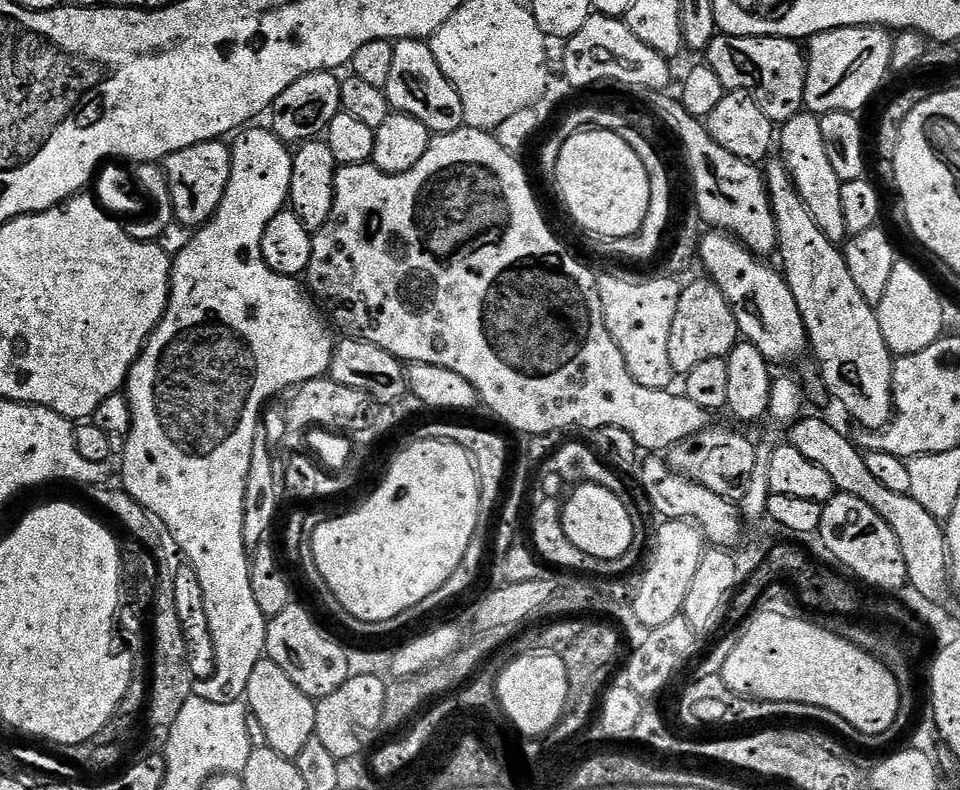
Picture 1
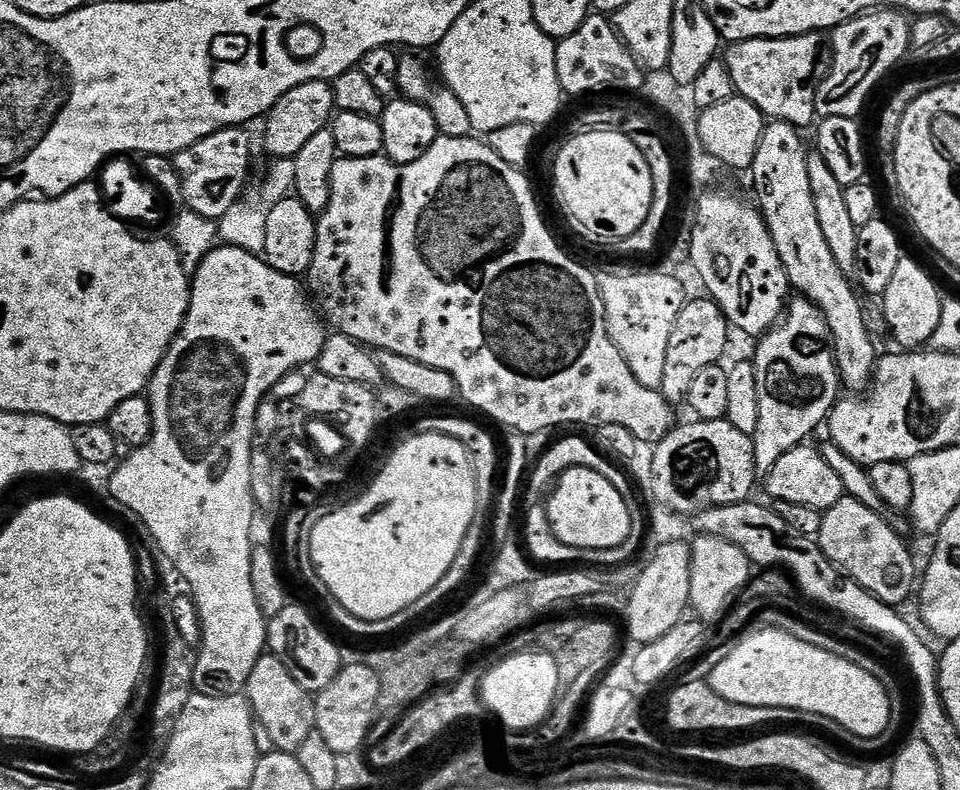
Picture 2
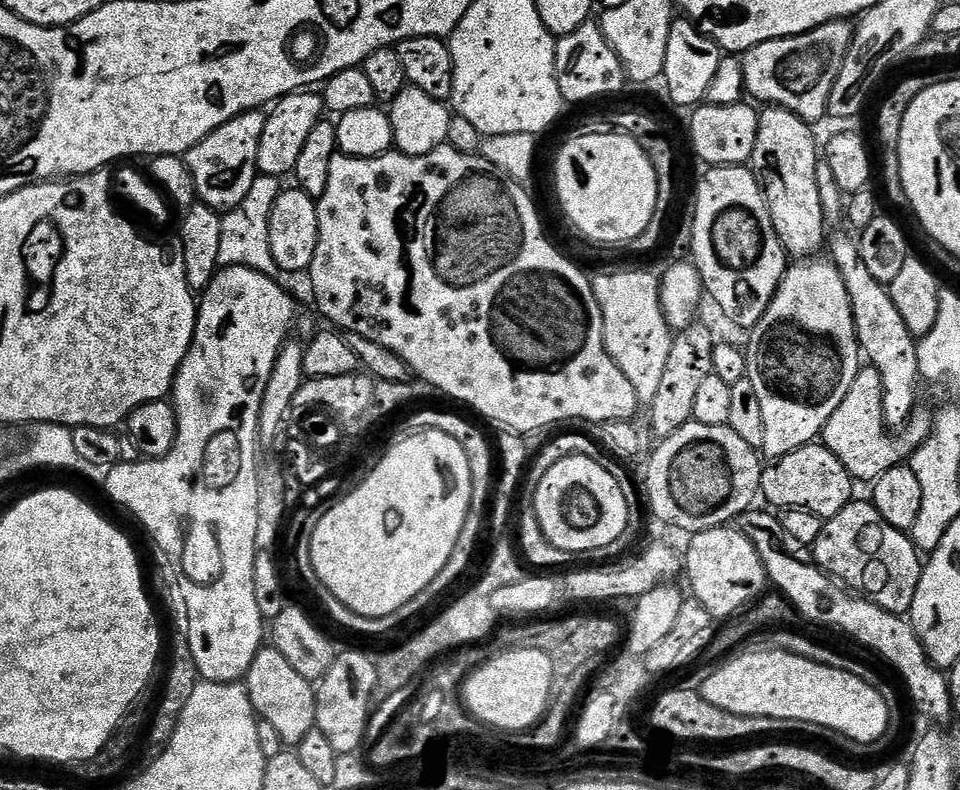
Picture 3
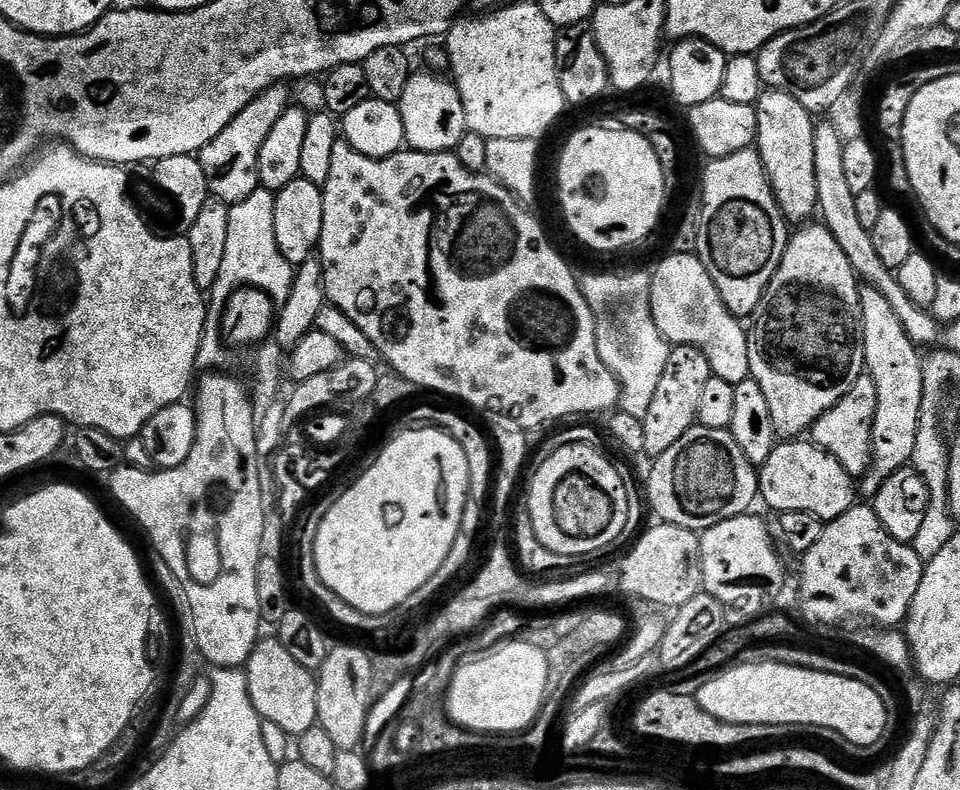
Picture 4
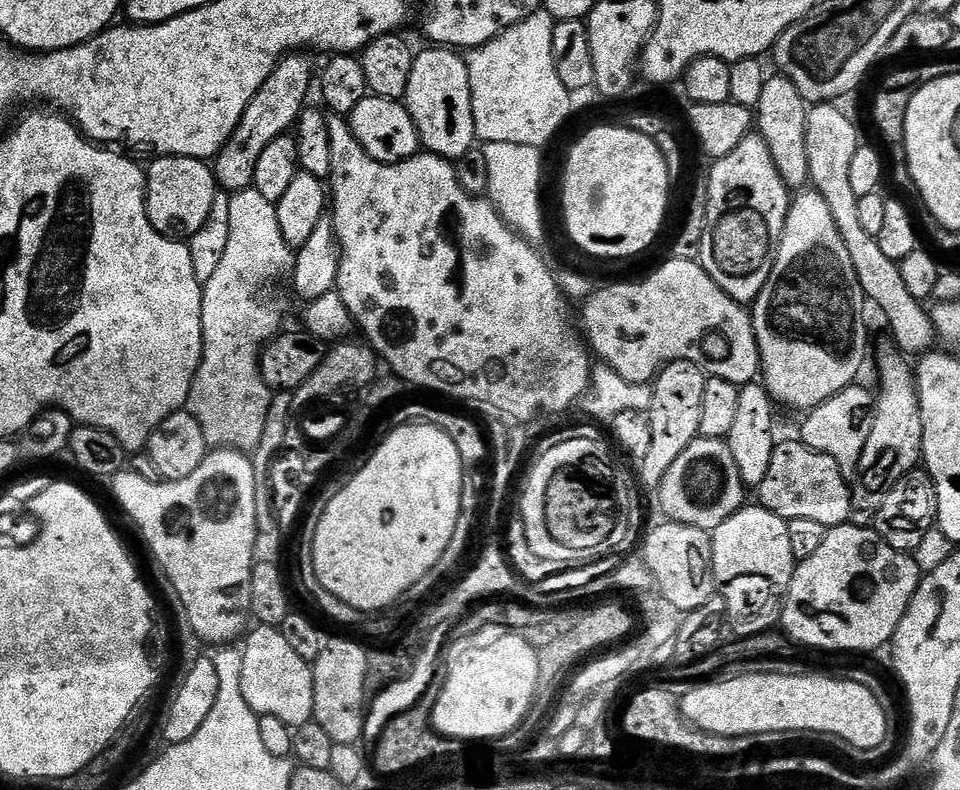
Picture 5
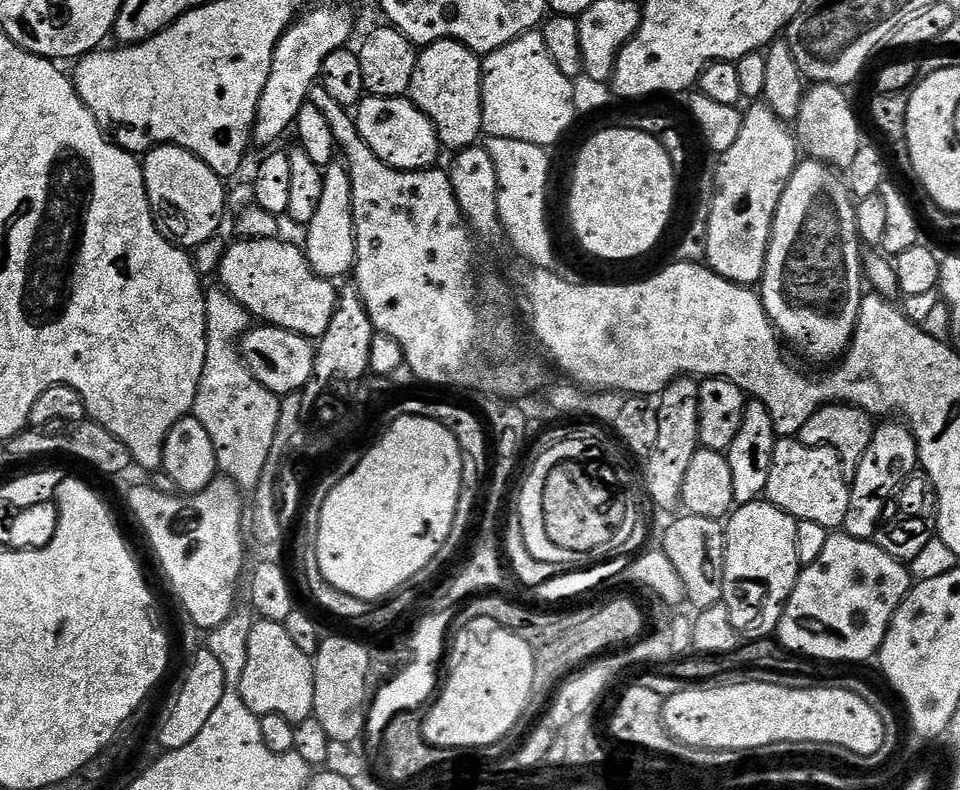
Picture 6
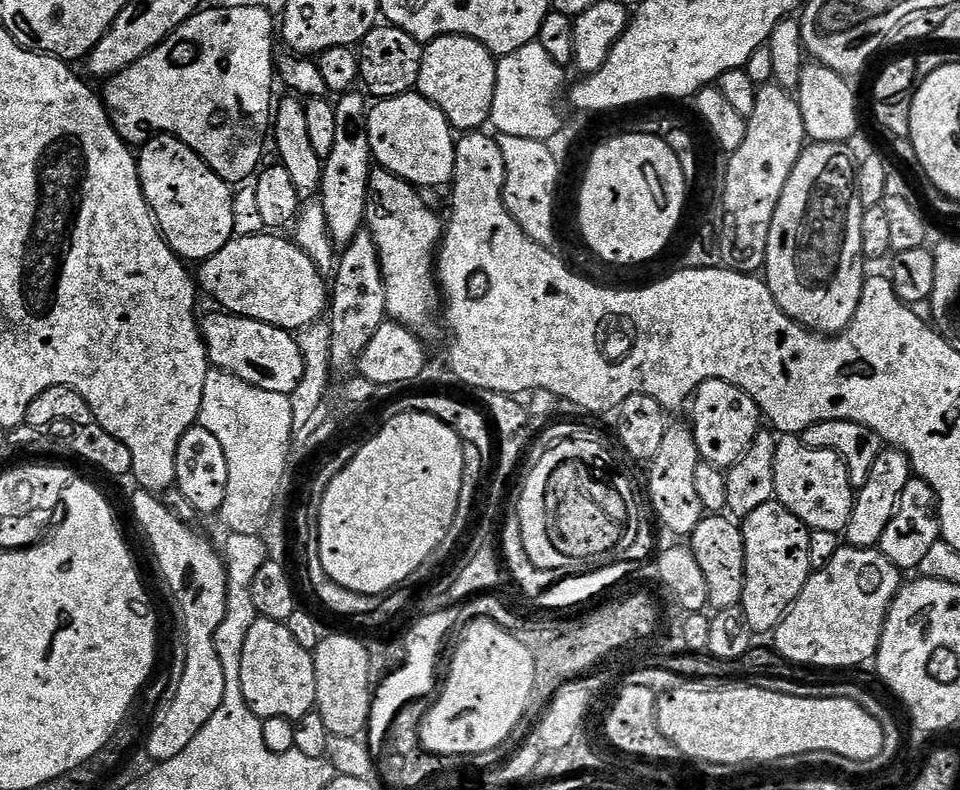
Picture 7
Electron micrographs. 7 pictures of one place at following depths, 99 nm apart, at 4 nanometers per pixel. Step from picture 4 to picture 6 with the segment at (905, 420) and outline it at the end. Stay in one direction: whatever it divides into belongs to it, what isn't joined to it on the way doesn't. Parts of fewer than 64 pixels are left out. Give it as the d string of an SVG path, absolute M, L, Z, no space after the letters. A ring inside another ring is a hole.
M884 422L877 427L876 433L870 438L870 446L866 446L866 454L862 454L856 472L850 477L850 510L846 514L843 531L859 540L872 540L875 537L890 501L918 468L916 440L912 437L911 428L903 423L888 423L892 422Z

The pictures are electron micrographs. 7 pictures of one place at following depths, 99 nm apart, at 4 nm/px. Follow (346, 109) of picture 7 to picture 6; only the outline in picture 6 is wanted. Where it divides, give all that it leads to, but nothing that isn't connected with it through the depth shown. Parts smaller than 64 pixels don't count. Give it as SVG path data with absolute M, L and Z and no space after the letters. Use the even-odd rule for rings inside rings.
M334 162L323 169L322 199L318 202L318 214L306 225L302 251L311 268L320 277L338 280L338 277L353 271L356 263L356 231L352 213L350 174L343 163Z

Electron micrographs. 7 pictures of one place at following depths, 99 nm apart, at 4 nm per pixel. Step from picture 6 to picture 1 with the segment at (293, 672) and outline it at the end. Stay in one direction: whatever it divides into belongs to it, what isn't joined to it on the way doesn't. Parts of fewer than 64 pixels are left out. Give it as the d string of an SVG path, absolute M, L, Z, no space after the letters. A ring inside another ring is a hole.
M262 658L254 671L250 673L250 682L246 693L246 704L250 712L258 718L265 731L267 747L274 749L278 754L294 758L310 742L316 734L316 706L317 701L311 700L290 678L282 666L273 660Z

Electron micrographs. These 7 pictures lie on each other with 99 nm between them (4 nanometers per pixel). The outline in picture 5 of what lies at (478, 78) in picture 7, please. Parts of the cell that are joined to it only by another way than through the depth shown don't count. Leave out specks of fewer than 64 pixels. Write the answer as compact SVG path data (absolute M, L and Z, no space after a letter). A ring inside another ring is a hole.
M428 46L424 53L417 55L410 70L410 86L406 86L406 94L402 101L408 109L410 118L420 135L420 143L433 156L442 156L449 162L463 158L467 152L473 151L477 143L474 130L474 106L470 94L470 70L468 61L459 51L447 46Z

